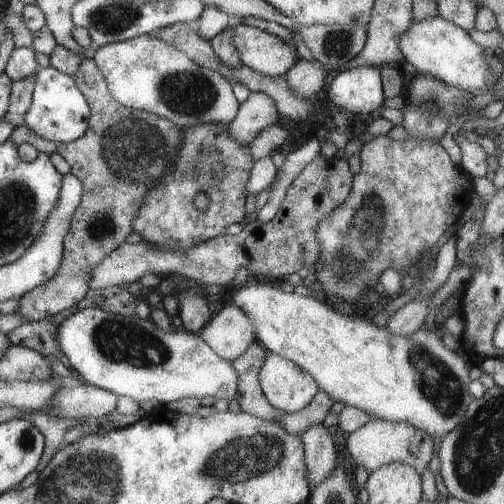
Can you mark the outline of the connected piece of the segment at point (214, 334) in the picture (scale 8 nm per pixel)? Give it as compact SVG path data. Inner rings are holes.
M231 304L224 306L199 334L215 354L232 363L256 341L248 316Z

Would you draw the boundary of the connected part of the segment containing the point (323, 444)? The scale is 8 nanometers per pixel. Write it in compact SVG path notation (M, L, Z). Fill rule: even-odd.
M312 424L310 428L306 428L306 432L302 432L302 443L305 447L306 466L308 466L308 484L310 484L310 491L320 484L328 474L332 474L334 466L337 462L337 450L331 435L332 429L325 428L323 424Z

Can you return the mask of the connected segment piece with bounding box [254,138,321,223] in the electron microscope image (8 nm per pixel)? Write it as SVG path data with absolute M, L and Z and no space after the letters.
M310 138L306 144L290 152L284 160L282 167L278 168L277 176L270 186L271 191L266 205L255 213L254 217L261 222L269 222L276 217L280 206L286 197L288 188L296 181L296 178L302 174L306 166L314 161L314 158L321 153L321 142L316 138Z

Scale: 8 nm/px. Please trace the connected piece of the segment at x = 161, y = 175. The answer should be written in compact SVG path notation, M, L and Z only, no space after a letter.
M90 54L78 66L74 78L80 93L91 108L89 126L81 138L70 143L58 143L57 153L69 163L71 174L83 183L84 195L74 212L68 235L64 238L64 256L57 275L19 298L17 313L22 314L26 322L43 320L76 306L84 299L90 289L92 270L96 270L96 266L100 266L100 262L110 252L126 243L126 238L133 232L132 222L138 216L138 210L144 202L142 198L150 190L154 190L164 178L168 177L168 174L172 174L172 170L176 170L176 154L180 150L180 144L184 142L183 127L176 126L174 122L156 116L152 112L123 108L109 93L105 77L100 73Z

